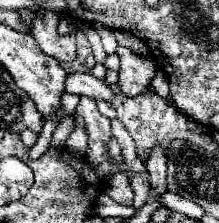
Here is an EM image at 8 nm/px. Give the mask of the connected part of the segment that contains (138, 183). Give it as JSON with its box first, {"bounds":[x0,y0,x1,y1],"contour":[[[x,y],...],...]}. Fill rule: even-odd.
{"bounds":[129,171,149,207],"contour":[[[141,171],[141,173],[133,173],[129,175],[129,183],[131,183],[131,189],[135,193],[133,197],[133,207],[141,207],[145,203],[145,199],[149,197],[149,175],[147,171]]]}

